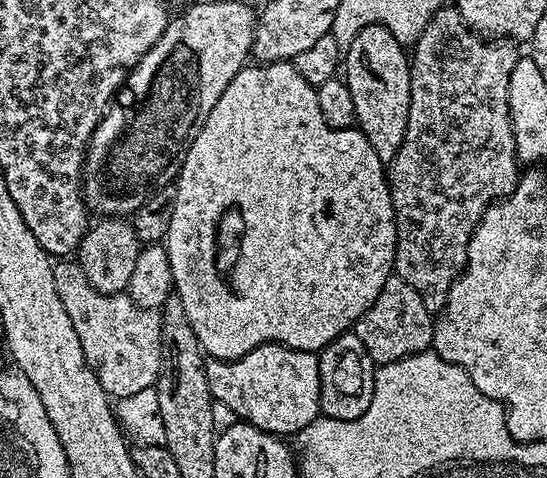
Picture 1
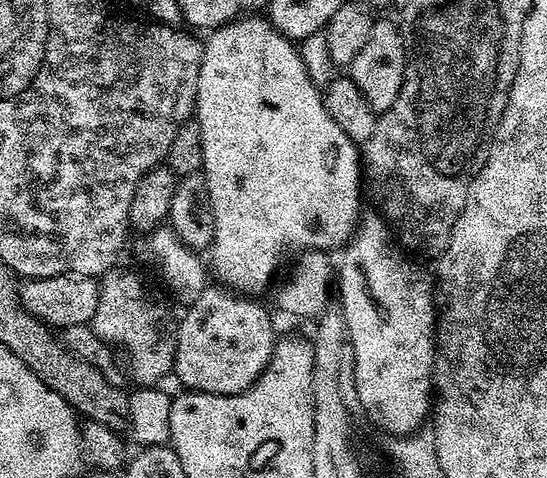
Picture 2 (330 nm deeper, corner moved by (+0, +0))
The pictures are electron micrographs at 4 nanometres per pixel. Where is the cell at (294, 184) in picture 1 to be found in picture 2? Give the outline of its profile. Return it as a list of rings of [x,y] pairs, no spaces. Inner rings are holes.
[[[245,14],[237,19],[232,20],[229,24],[223,24],[221,28],[211,29],[207,33],[208,40],[203,41],[204,46],[204,61],[202,62],[202,70],[198,74],[198,90],[196,91],[196,111],[194,113],[194,122],[200,127],[200,133],[202,134],[202,162],[204,167],[202,169],[202,175],[206,182],[206,190],[208,191],[208,197],[210,198],[210,206],[212,207],[212,213],[214,214],[214,238],[212,239],[212,246],[210,249],[210,257],[212,256],[212,266],[210,262],[211,275],[217,276],[219,283],[223,287],[237,293],[243,294],[248,298],[259,297],[259,292],[264,292],[268,287],[273,287],[272,279],[276,276],[276,271],[280,268],[280,263],[287,258],[288,252],[291,254],[299,254],[301,252],[323,252],[327,253],[328,248],[336,248],[336,250],[343,249],[344,245],[352,239],[353,232],[356,231],[357,224],[362,219],[362,211],[360,212],[360,176],[362,177],[362,152],[357,144],[350,138],[346,138],[346,133],[342,131],[342,126],[338,126],[338,122],[334,122],[334,118],[330,118],[330,114],[326,110],[324,105],[324,98],[321,89],[310,78],[310,74],[306,70],[306,66],[302,62],[297,45],[288,37],[283,36],[267,18],[260,14]]]

